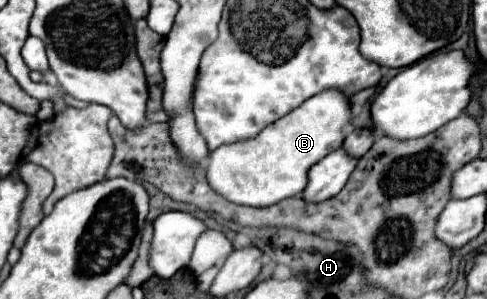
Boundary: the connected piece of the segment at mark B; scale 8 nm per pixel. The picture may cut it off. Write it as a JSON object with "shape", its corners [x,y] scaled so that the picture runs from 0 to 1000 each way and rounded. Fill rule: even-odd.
{"shape":[[[686,294],[665,301],[526,455],[460,482],[431,508],[427,609],[464,669],[497,689],[559,689],[563,676],[608,656],[632,615],[637,555],[702,488],[702,435],[719,415],[719,395],[723,355],[715,314]]]}

